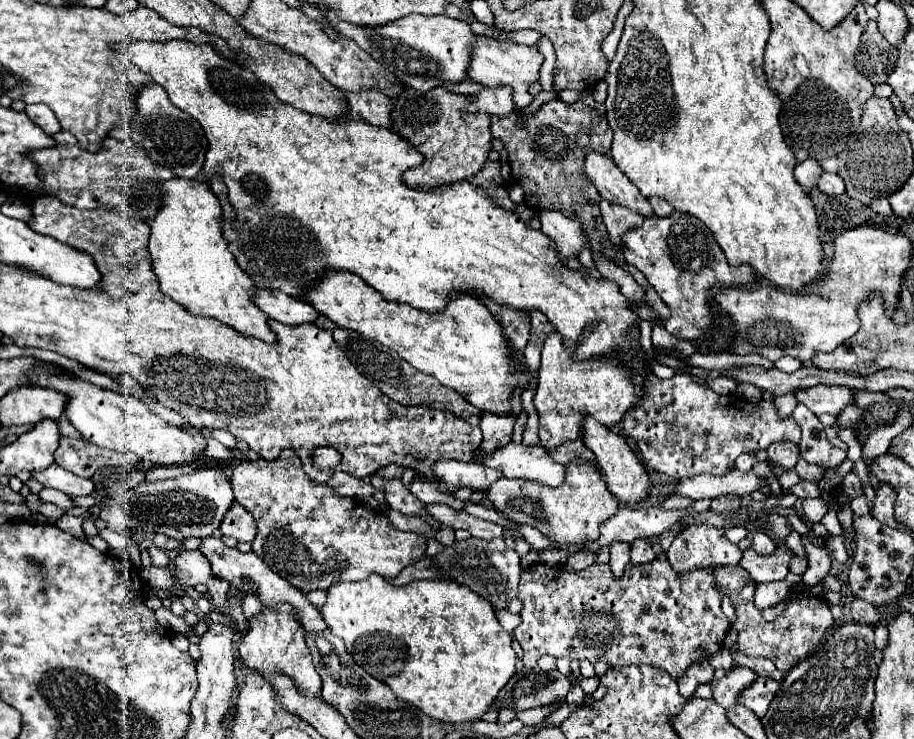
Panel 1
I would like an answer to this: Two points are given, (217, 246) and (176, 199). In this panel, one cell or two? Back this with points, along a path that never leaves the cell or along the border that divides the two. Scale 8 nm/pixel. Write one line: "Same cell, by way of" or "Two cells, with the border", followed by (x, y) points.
Same cell, by way of (187, 236)

